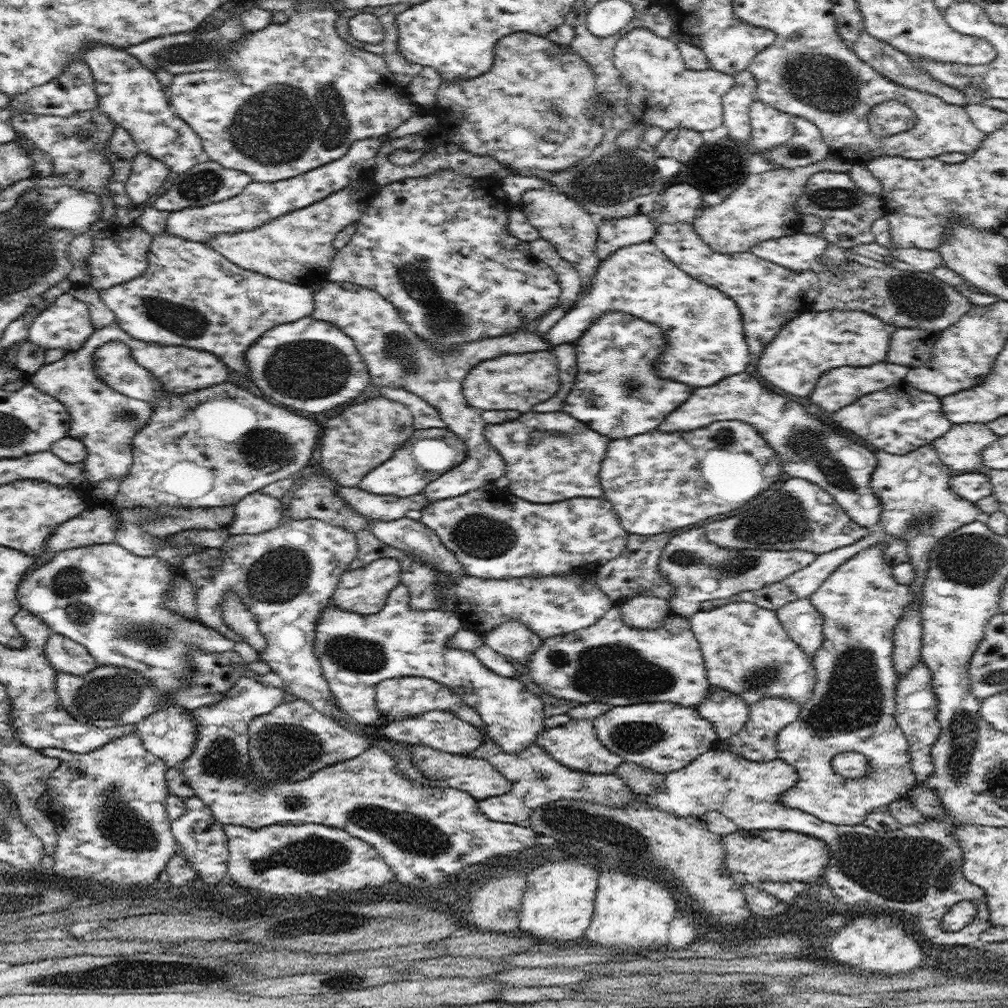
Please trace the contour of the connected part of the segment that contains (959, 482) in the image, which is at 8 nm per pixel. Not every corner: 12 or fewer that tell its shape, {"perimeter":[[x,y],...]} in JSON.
{"perimeter":[[984,471],[957,472],[951,489],[977,503],[993,494]]}

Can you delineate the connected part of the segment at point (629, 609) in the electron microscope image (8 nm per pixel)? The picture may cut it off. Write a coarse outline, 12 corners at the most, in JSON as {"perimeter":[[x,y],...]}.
{"perimeter":[[638,593],[620,606],[634,628],[658,628],[673,615],[671,602]]}

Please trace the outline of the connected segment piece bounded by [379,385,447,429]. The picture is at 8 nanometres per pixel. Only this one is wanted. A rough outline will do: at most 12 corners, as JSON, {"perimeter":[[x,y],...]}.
{"perimeter":[[382,385],[382,396],[410,409],[416,429],[447,426],[432,405],[404,387]]}

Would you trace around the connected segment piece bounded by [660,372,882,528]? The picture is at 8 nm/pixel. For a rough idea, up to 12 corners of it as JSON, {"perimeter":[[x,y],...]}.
{"perimeter":[[748,372],[696,388],[660,424],[751,424],[788,476],[879,525],[875,452]]}

